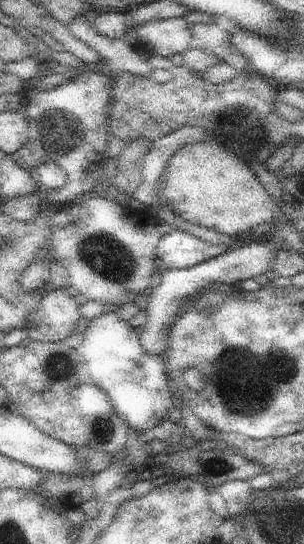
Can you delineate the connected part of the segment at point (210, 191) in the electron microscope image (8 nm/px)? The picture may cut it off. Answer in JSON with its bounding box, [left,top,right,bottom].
[158,141,285,238]

